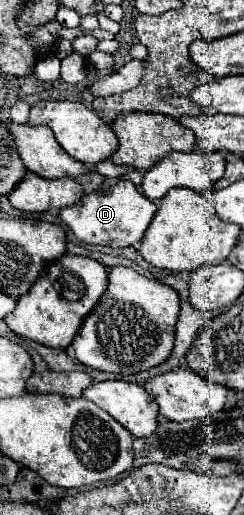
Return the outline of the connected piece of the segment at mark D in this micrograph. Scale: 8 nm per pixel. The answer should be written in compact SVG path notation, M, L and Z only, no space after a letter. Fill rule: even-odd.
M120 179L110 189L84 195L78 203L64 207L60 211L60 217L74 231L74 235L84 243L108 245L108 247L128 247L144 237L144 231L148 229L150 221L154 219L156 209L158 207L148 197L144 197L132 181Z

